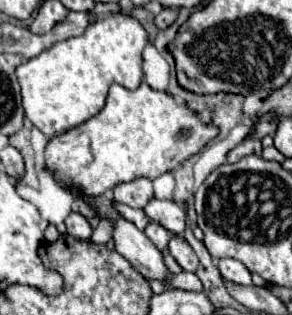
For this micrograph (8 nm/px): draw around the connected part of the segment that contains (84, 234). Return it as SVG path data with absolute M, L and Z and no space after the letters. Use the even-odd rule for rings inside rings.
M72 212L66 218L66 228L68 228L68 234L74 238L90 238L90 234L92 234L92 226L88 224L88 220L76 212Z

